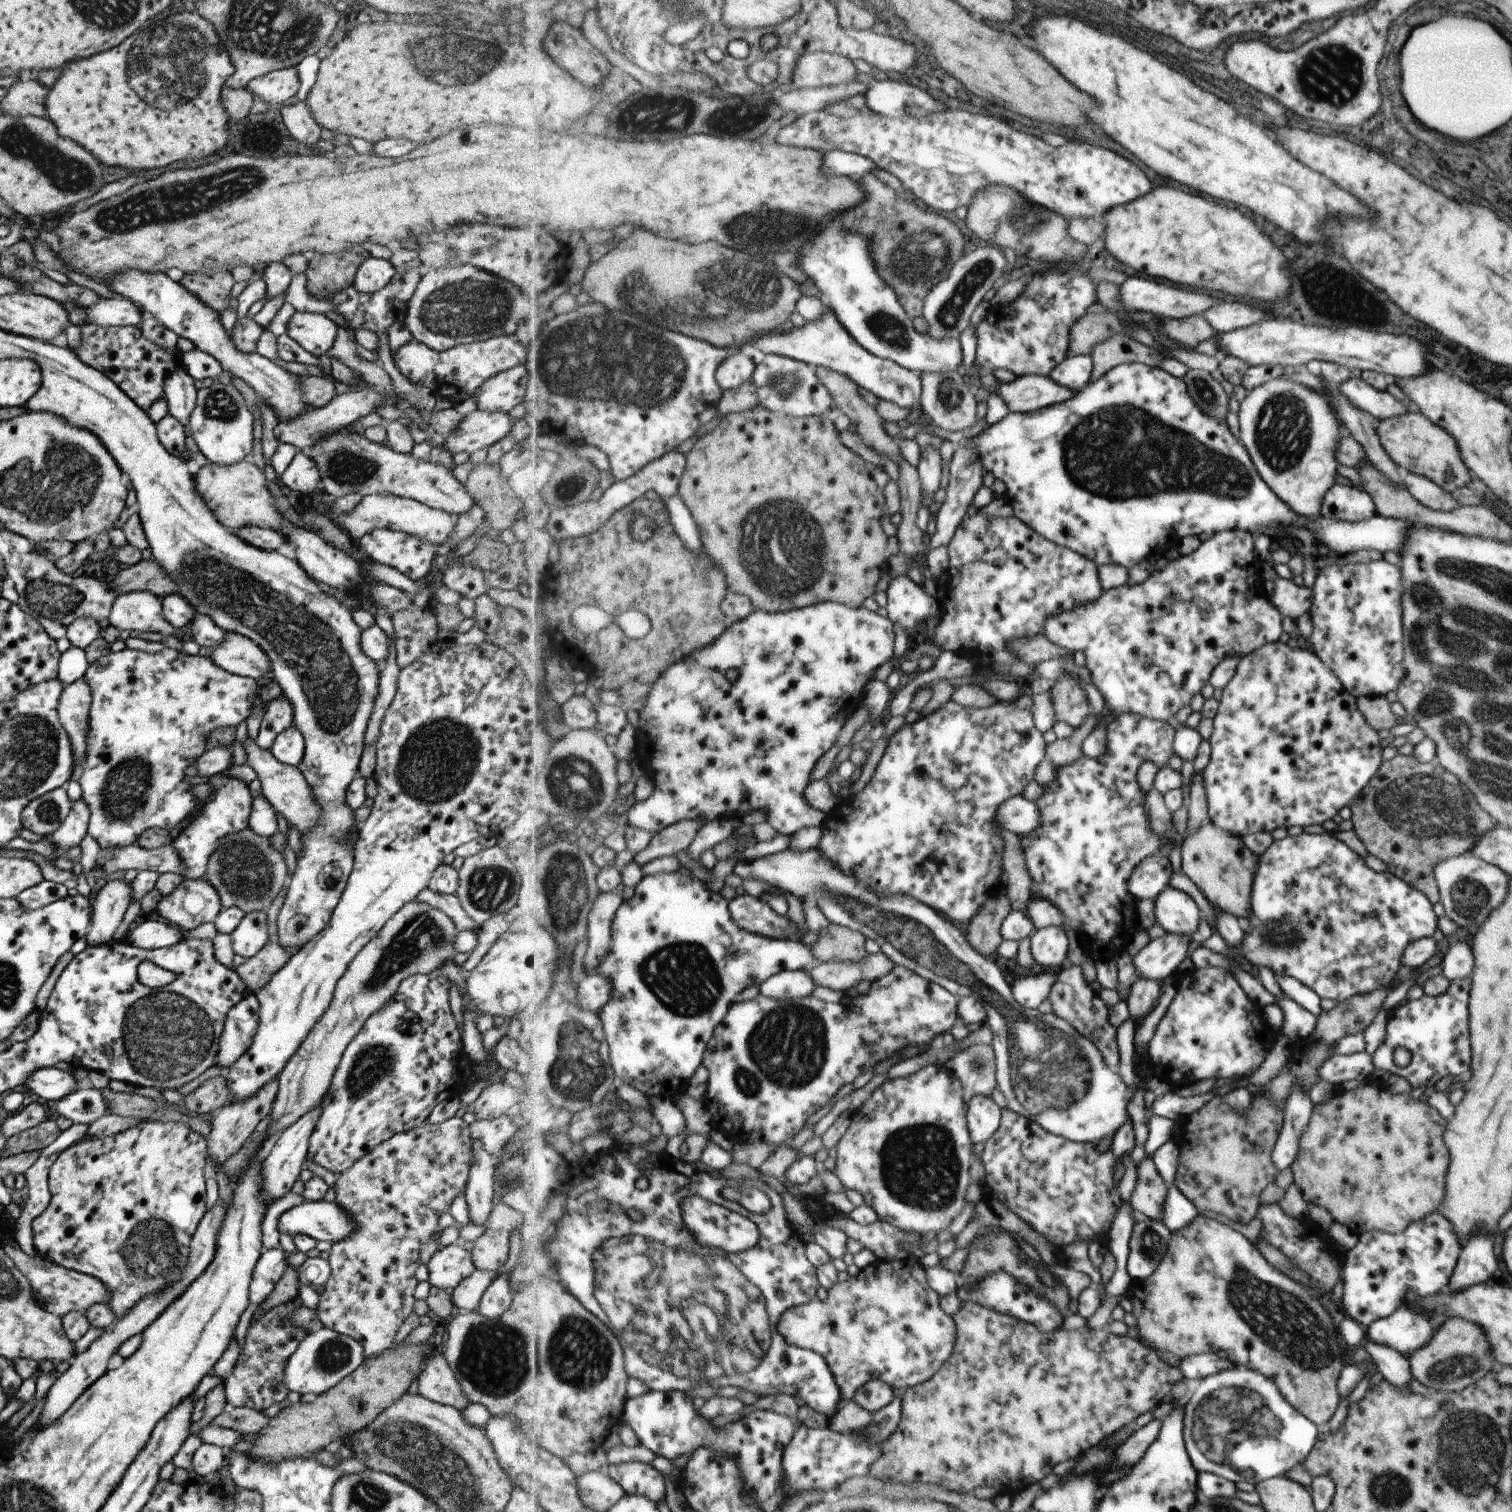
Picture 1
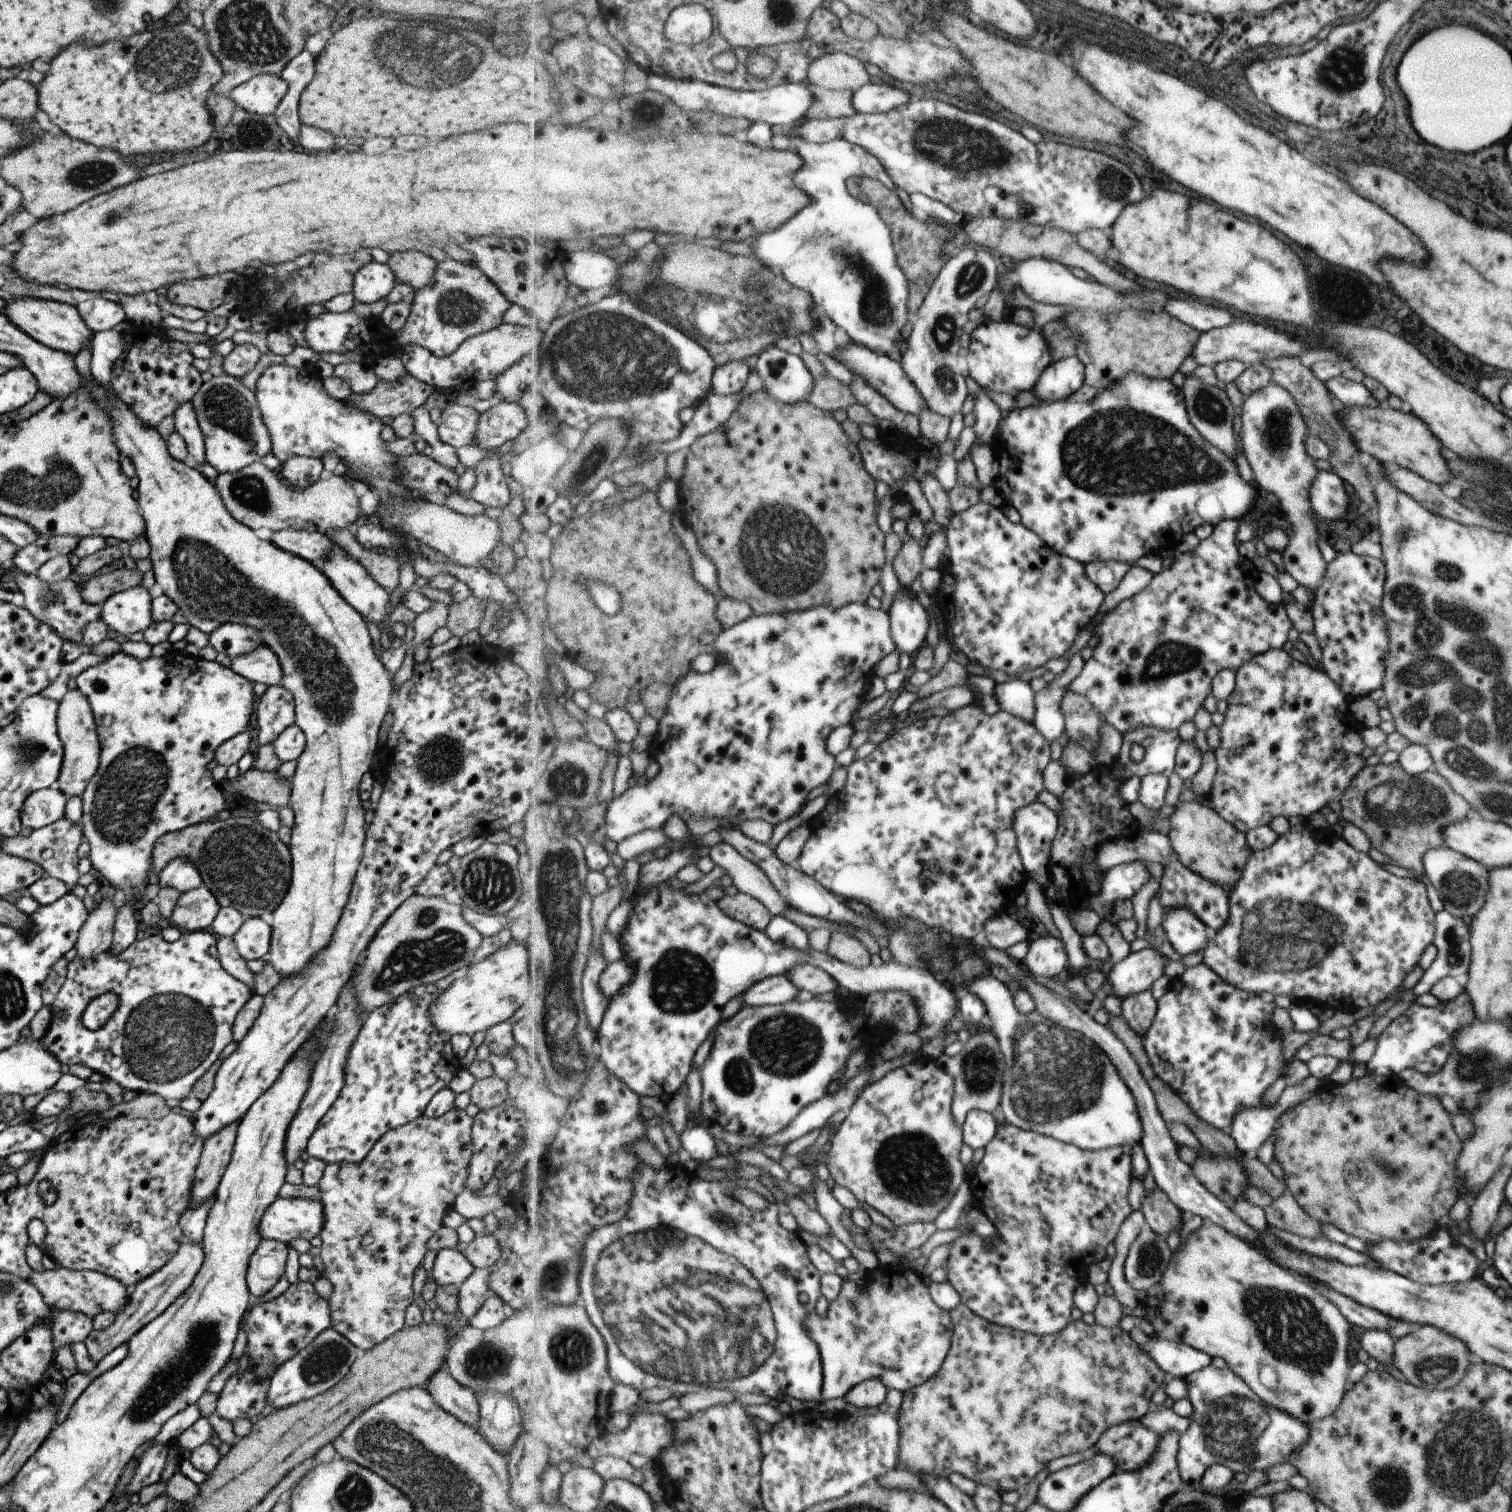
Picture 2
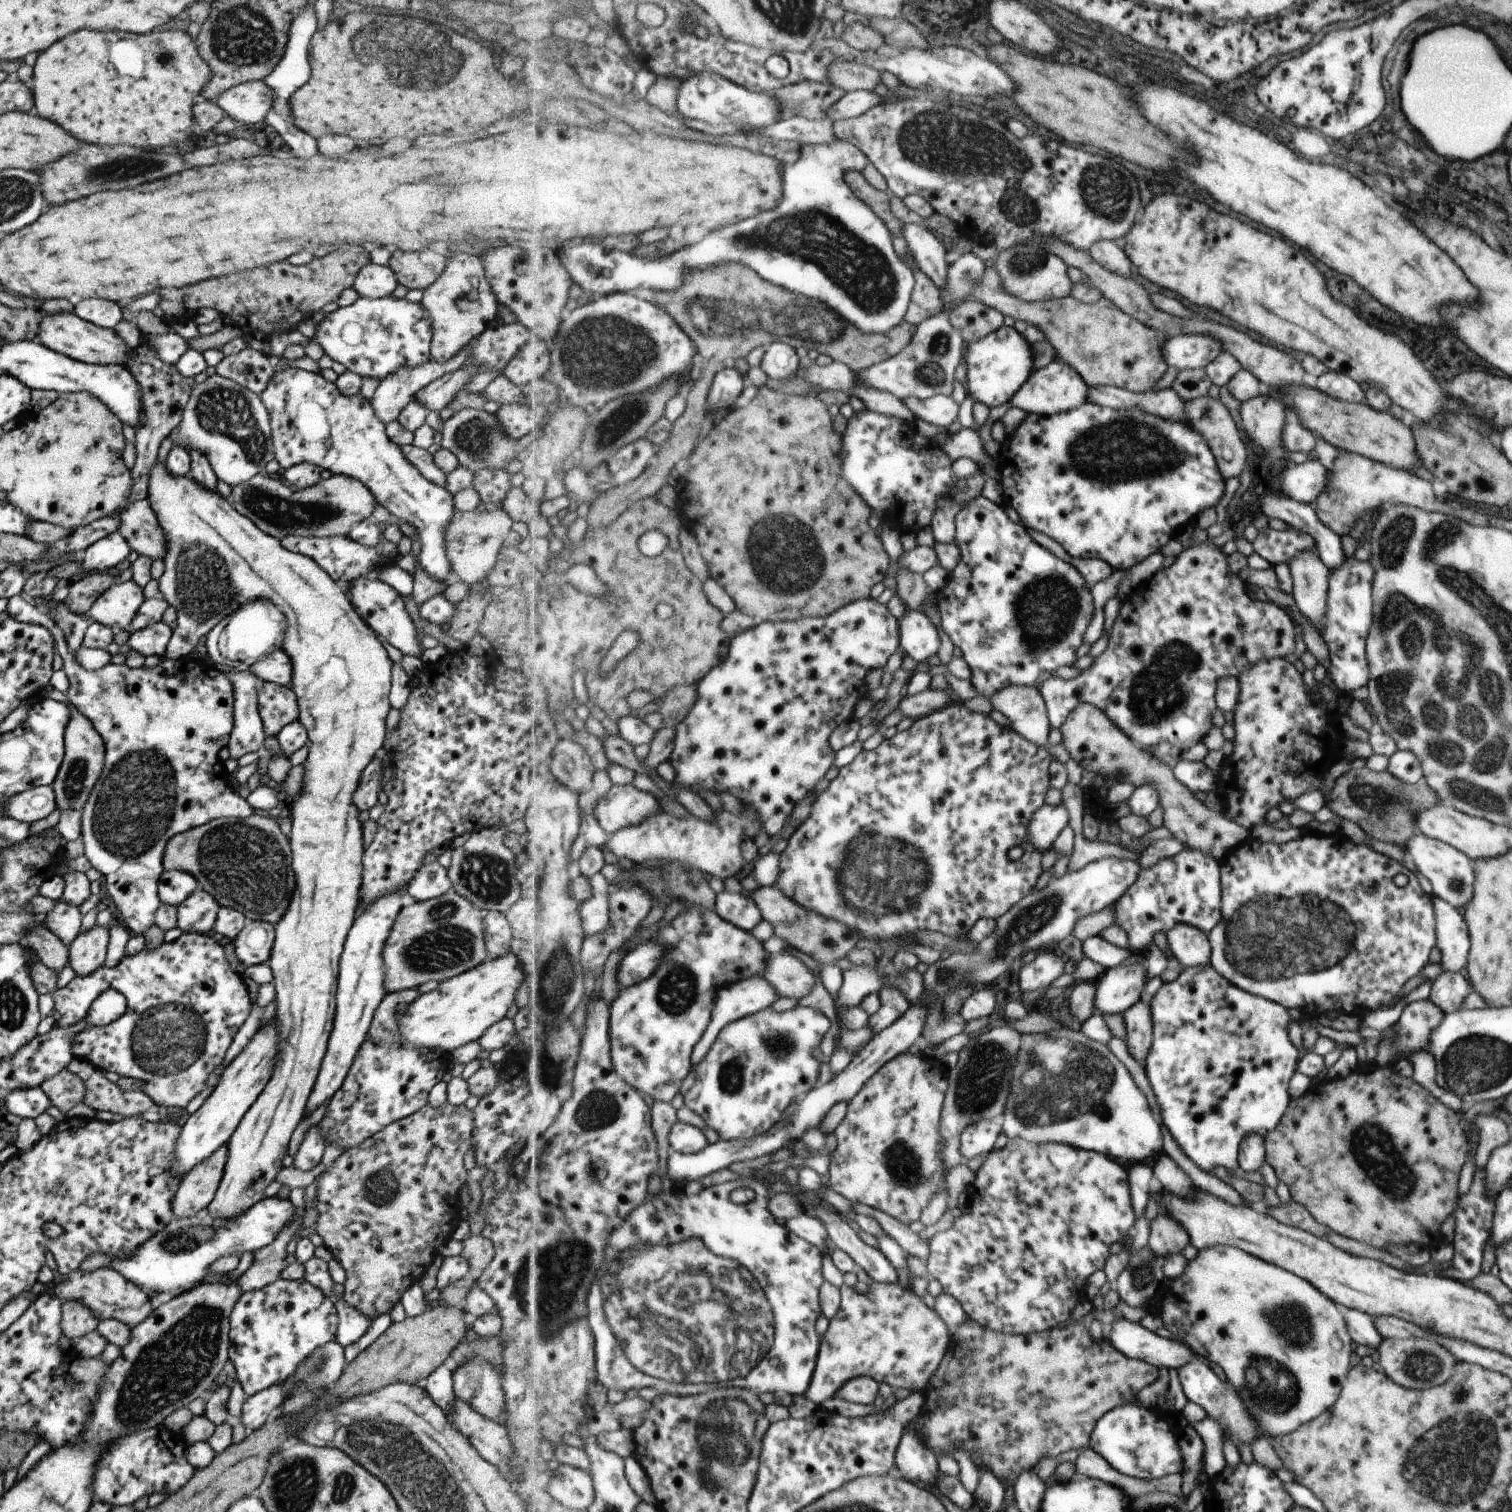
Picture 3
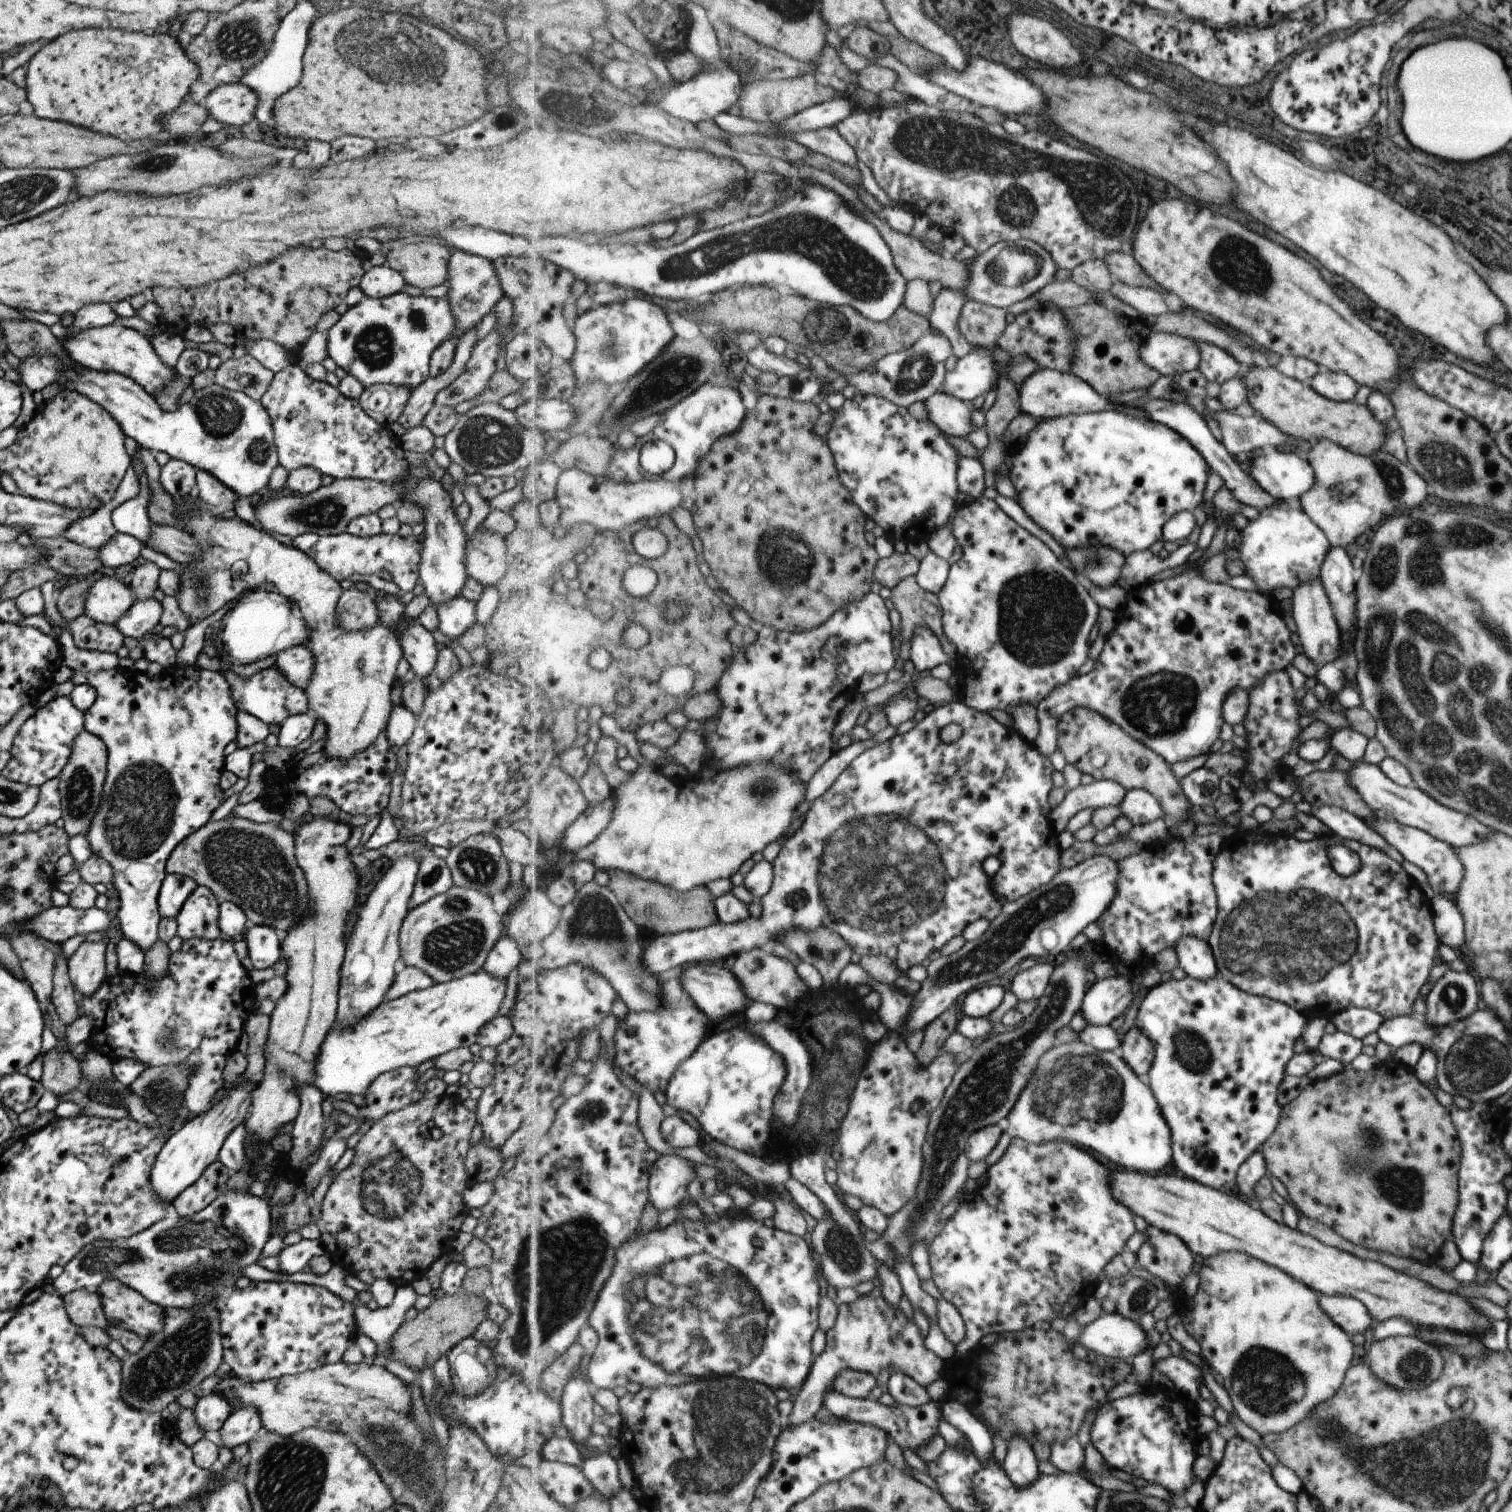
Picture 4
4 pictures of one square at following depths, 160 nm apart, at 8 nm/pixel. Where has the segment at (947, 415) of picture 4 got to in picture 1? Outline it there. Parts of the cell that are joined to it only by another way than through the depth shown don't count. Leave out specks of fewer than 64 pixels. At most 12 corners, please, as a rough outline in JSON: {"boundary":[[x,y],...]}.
{"boundary":[[825,304],[819,320],[749,345],[849,375],[879,399],[921,403],[922,374],[875,356]]}

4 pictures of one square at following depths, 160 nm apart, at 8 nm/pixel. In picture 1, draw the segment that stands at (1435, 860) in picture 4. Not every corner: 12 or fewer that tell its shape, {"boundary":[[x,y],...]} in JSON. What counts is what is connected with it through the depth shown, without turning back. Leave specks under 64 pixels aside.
{"boundary":[[1471,852],[1437,863],[1445,917],[1471,934],[1509,876]]}

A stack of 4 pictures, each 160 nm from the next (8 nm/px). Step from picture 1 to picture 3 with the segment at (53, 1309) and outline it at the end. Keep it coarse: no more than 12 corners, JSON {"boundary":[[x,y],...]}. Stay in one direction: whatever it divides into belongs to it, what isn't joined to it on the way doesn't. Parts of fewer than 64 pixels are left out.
{"boundary":[[109,1267],[77,1268],[56,1283],[38,1280],[61,1302],[79,1301],[98,1320],[137,1324],[149,1296]]}

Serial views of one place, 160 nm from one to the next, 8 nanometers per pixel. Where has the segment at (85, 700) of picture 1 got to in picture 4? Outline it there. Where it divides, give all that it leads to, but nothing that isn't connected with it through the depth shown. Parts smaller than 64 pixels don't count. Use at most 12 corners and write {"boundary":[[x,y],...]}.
{"boundary":[[83,729],[58,774],[60,818],[85,834],[101,800],[106,748]]}

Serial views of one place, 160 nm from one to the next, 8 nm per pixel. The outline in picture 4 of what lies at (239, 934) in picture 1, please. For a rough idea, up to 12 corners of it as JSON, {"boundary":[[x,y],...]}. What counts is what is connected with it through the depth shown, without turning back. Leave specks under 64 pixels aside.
{"boundary":[[247,925],[243,932],[254,972],[280,959],[271,927]]}

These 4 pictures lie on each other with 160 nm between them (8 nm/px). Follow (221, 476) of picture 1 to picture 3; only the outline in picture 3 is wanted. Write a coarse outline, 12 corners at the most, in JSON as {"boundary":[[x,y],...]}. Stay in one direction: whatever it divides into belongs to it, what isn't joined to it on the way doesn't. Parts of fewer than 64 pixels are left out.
{"boundary":[[259,473],[225,500],[259,530],[346,535],[376,504],[364,484],[331,475],[289,490]]}

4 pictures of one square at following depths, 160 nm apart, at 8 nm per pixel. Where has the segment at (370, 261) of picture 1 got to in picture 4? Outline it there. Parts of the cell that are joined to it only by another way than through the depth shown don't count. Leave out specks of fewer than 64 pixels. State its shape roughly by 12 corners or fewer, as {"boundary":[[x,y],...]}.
{"boundary":[[382,264],[367,268],[358,287],[380,299],[399,292],[401,275]]}

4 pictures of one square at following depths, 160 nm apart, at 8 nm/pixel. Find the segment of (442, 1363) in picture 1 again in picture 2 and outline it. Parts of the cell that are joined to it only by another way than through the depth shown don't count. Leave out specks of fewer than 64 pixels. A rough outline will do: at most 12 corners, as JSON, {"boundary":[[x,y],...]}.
{"boundary":[[441,1368],[424,1389],[462,1423],[477,1427],[472,1390]]}

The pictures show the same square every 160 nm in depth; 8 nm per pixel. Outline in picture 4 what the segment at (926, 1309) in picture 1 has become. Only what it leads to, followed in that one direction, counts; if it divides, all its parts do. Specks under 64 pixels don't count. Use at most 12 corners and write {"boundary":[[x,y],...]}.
{"boundary":[[881,1286],[841,1303],[789,1425],[814,1419],[844,1371],[924,1388],[945,1362]]}

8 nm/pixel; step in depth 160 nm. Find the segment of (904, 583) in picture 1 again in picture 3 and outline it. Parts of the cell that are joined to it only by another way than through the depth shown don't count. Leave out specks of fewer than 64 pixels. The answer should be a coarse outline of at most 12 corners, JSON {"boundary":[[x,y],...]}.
{"boundary":[[921,609],[900,618],[900,646],[917,663],[939,652],[941,638]]}

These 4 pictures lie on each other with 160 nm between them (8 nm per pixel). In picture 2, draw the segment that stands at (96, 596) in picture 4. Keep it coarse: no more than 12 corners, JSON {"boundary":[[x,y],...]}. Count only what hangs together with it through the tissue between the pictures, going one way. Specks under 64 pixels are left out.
{"boundary":[[143,585],[112,594],[100,620],[124,636],[153,622]]}

